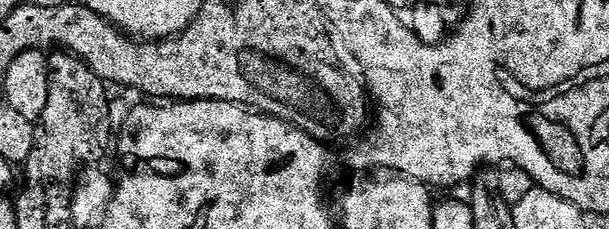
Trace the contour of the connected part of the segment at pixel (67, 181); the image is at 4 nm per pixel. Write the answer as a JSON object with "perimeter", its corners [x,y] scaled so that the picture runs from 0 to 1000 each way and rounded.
{"perimeter":[[[85,231],[79,240],[79,419],[76,424],[76,476],[69,476],[66,515],[59,537],[59,611],[56,616],[56,651],[49,651],[49,686],[36,721],[36,747],[39,747],[39,808],[36,808],[39,834],[112,834],[115,803],[125,782],[128,751],[146,703],[156,686],[163,659],[171,659],[177,642],[177,620],[186,620],[187,607],[187,555],[184,572],[184,502],[177,489],[177,397],[172,349],[166,345],[163,328],[146,301],[144,284],[130,258],[128,245],[117,231]]]}

